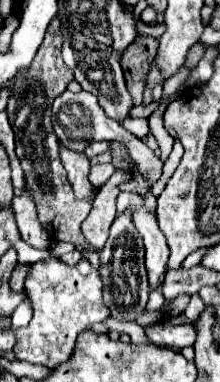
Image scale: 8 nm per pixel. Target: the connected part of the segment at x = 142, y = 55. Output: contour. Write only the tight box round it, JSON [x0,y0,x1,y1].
[121,35,159,103]

